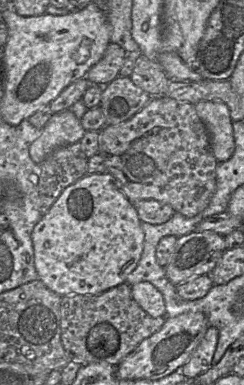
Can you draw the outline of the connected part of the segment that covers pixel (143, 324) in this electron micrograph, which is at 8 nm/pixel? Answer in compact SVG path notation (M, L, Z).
M126 282L98 295L63 296L60 303L61 342L70 359L78 364L118 365L144 339L156 333L166 317L148 315L132 296Z

